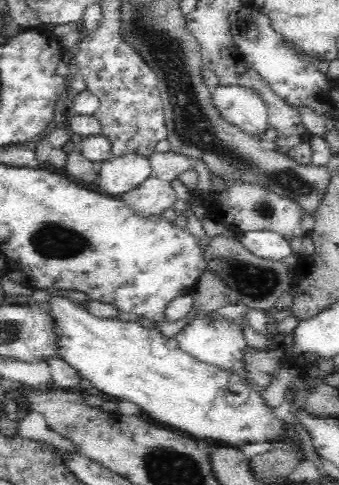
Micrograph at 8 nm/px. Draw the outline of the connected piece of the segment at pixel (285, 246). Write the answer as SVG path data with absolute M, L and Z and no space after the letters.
M275 231L244 232L239 236L242 245L262 259L282 260L293 254L291 244Z

